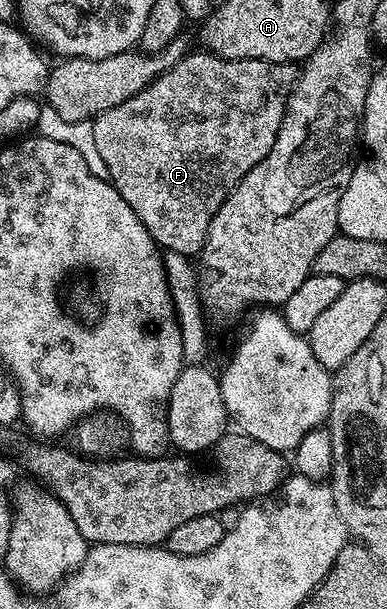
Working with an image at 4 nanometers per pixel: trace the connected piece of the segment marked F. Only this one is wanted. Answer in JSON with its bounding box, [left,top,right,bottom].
[93,52,297,256]

